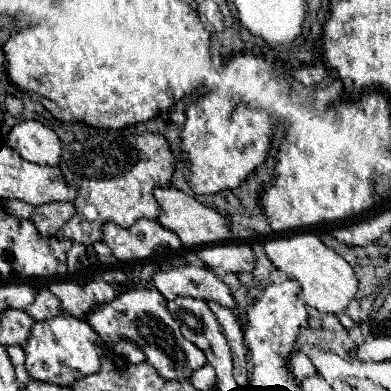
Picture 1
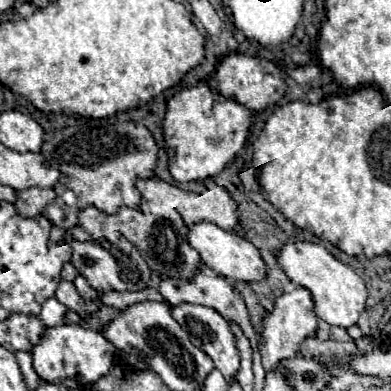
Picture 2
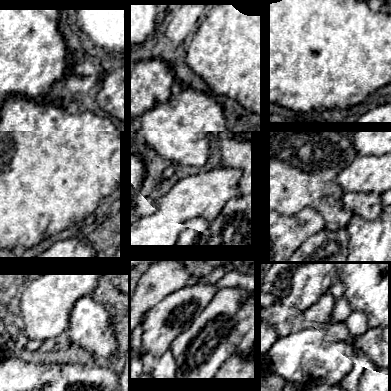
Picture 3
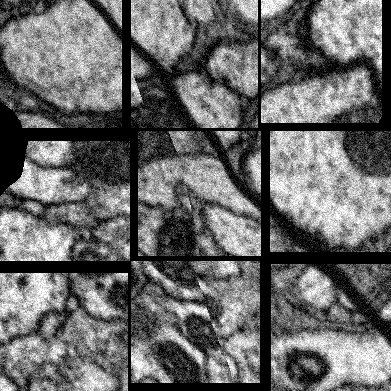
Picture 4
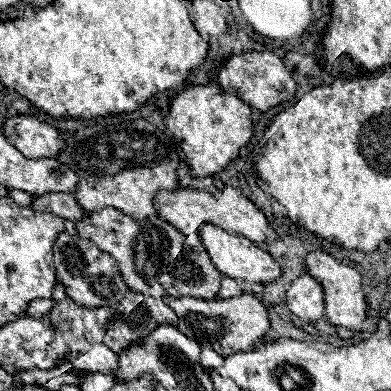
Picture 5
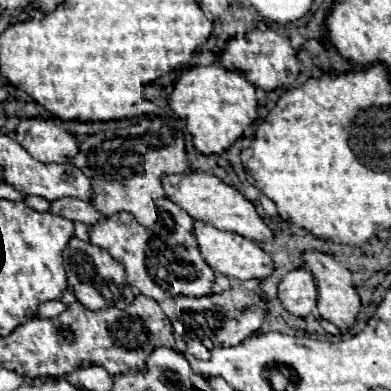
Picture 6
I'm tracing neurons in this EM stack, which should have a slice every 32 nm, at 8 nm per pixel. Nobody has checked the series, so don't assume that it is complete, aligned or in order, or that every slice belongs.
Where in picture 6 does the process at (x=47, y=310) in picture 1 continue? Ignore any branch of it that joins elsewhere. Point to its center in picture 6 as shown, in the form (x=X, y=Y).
(x=50, y=309)

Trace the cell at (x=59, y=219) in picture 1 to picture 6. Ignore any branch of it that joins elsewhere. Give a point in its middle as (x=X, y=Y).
(x=71, y=208)

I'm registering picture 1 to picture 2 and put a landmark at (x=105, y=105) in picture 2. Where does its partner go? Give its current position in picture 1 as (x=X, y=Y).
(x=125, y=114)

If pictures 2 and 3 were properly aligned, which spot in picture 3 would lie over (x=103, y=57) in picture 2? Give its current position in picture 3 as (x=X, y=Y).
(x=296, y=51)

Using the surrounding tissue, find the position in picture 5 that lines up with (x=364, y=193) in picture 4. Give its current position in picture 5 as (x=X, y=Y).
(x=380, y=197)

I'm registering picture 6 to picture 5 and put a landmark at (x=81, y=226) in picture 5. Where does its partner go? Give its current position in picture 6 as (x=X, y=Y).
(x=91, y=230)

